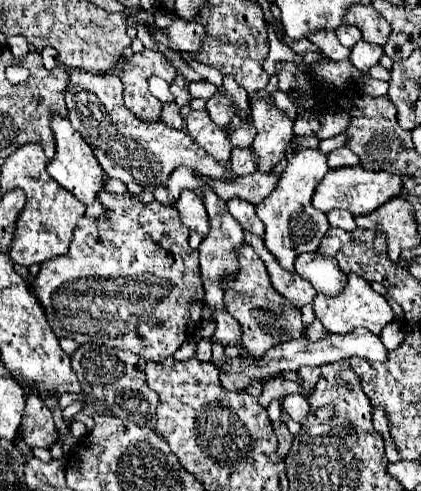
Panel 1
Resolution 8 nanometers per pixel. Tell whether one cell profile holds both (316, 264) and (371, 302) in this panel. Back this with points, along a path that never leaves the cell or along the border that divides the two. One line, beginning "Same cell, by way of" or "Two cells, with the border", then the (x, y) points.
Two cells, with the border (318, 293), (325, 294), (325, 296), (328, 297), (338, 296), (343, 291), (343, 288), (345, 288), (345, 286), (347, 285), (348, 275)

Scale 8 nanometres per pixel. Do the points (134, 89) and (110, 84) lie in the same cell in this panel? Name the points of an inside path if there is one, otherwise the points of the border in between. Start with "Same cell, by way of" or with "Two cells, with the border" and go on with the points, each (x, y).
Two cells, with the border (116, 72), (124, 86), (123, 100), (125, 106), (136, 116), (136, 119), (143, 122), (158, 122), (160, 119)

